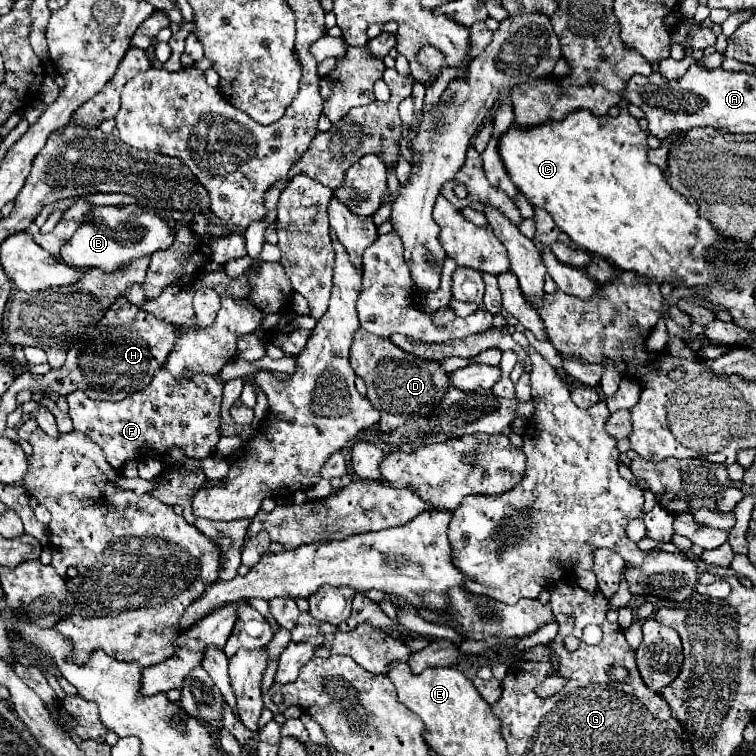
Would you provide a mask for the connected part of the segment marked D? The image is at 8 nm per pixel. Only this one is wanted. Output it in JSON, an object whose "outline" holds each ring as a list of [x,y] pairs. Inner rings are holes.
{"outline":[[[359,328],[353,338],[351,366],[355,374],[361,376],[367,384],[367,398],[381,414],[379,428],[383,432],[395,430],[407,422],[413,422],[415,418],[429,416],[451,388],[451,376],[437,360],[423,360],[407,354],[389,338],[377,338],[363,328]]]}

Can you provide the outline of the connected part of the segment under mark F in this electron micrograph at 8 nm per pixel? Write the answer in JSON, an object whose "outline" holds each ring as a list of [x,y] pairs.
{"outline":[[[161,366],[147,388],[127,396],[121,402],[91,400],[77,390],[67,396],[69,416],[77,432],[89,434],[101,446],[107,462],[121,468],[127,460],[159,458],[161,454],[179,448],[185,456],[207,458],[213,454],[219,434],[219,406],[225,382],[219,376],[195,374],[193,378],[173,378]]]}

